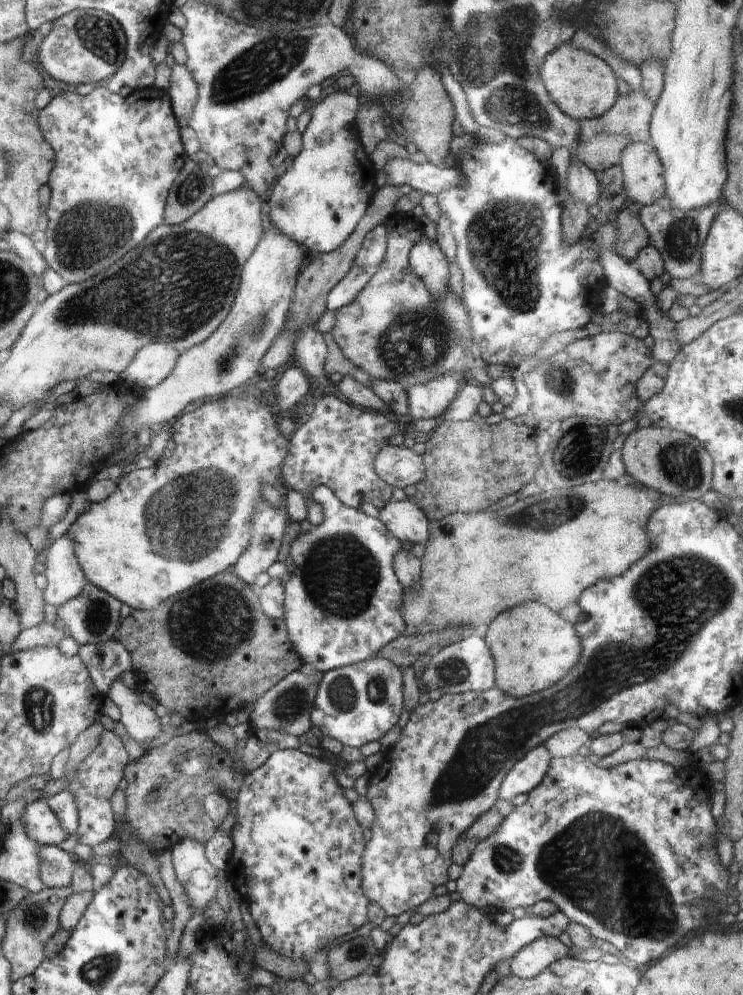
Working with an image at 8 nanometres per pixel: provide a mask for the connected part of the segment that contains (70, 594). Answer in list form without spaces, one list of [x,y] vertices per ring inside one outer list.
[[[66,534],[56,540],[42,557],[48,579],[43,598],[47,604],[60,607],[77,598],[88,583],[78,563],[73,540]]]

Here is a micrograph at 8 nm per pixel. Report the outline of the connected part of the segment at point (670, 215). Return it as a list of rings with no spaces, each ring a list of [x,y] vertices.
[[[664,198],[654,204],[642,206],[642,210],[639,212],[640,222],[648,232],[650,244],[660,252],[668,278],[696,279],[696,274],[700,272],[703,246],[712,222],[718,214],[719,205],[716,201],[708,206],[702,206],[702,208],[680,210],[680,208],[674,208],[670,200]]]

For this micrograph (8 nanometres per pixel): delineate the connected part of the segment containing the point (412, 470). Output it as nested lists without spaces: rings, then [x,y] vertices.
[[[385,445],[374,458],[376,475],[392,488],[404,489],[417,485],[425,476],[421,456],[412,449],[401,446]]]

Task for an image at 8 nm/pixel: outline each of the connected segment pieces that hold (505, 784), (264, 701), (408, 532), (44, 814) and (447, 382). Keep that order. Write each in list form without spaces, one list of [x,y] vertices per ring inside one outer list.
[[[542,745],[530,750],[506,774],[500,784],[498,798],[510,802],[519,794],[529,794],[547,776],[551,758]]]
[[[292,672],[290,676],[282,678],[275,686],[272,686],[255,703],[248,725],[254,729],[273,729],[299,737],[310,730],[310,712],[314,708],[318,684],[322,680],[322,674],[302,674]]]
[[[407,498],[402,501],[391,500],[380,504],[379,520],[386,529],[402,544],[426,545],[431,538],[430,521],[424,510],[414,505]]]
[[[41,798],[25,808],[25,824],[33,840],[40,845],[59,845],[66,840],[68,831],[49,808],[46,799]]]
[[[447,373],[430,382],[416,385],[406,384],[407,408],[410,421],[418,419],[443,417],[449,412],[449,405],[456,399],[465,379],[456,374]]]

